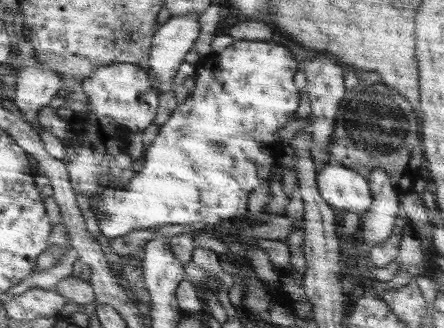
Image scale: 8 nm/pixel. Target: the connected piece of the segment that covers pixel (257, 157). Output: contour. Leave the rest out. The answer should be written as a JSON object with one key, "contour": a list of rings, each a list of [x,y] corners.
{"contour":[[[272,40],[236,41],[221,53],[210,52],[201,58],[194,77],[196,86],[159,127],[159,133],[142,159],[144,168],[136,172],[127,188],[108,188],[91,203],[104,236],[122,238],[134,229],[158,228],[168,223],[213,224],[224,219],[245,219],[250,191],[270,183],[273,165],[282,157],[276,133],[290,123],[300,103],[298,87],[294,87],[296,67],[298,63],[290,51]]]}

